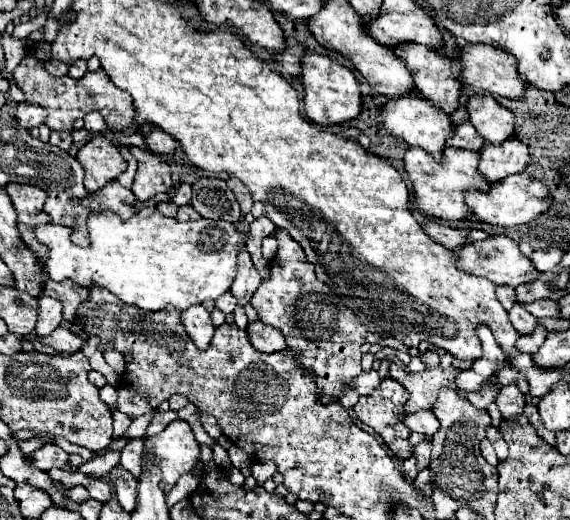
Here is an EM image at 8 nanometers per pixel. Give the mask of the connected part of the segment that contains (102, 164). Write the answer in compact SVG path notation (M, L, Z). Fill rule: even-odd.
M104 135L92 137L76 155L80 165L86 171L84 185L90 193L96 193L96 189L102 189L108 185L108 181L118 179L128 167L118 147L106 139Z

